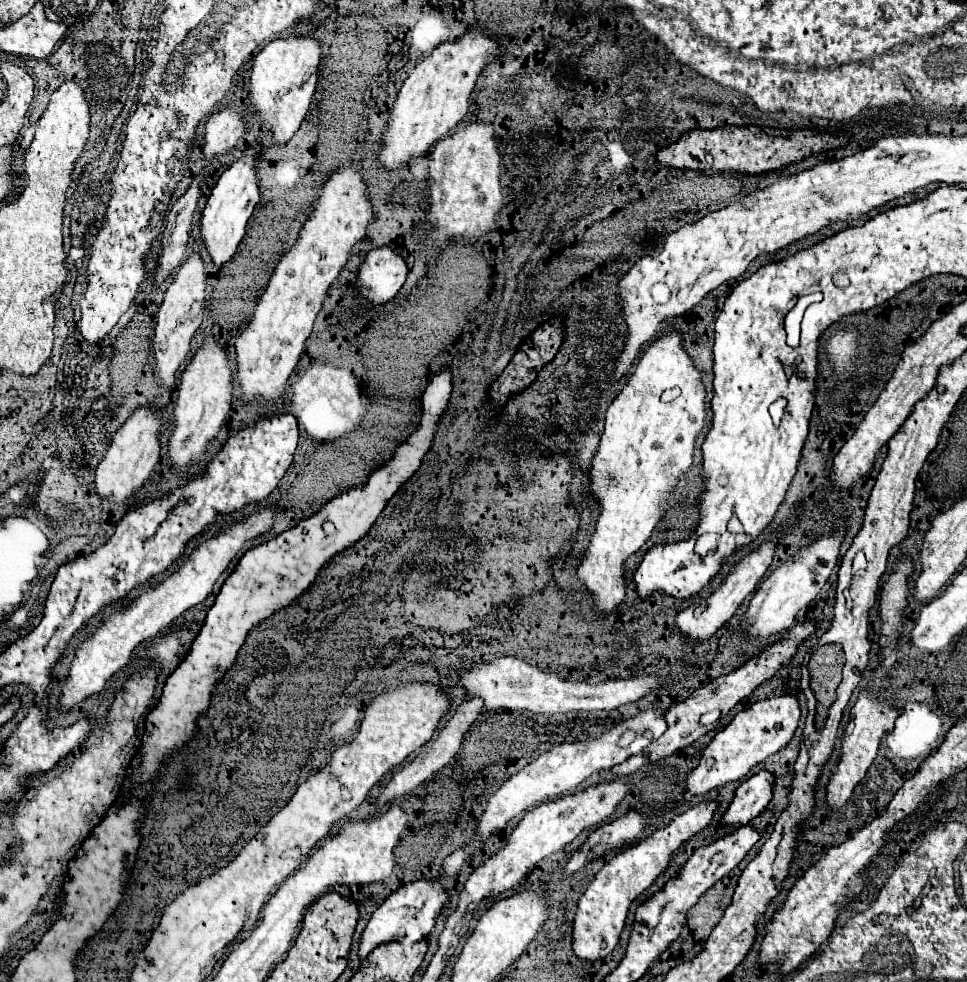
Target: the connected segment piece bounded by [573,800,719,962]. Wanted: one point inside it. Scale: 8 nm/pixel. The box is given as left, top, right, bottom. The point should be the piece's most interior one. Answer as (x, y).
(603, 909)

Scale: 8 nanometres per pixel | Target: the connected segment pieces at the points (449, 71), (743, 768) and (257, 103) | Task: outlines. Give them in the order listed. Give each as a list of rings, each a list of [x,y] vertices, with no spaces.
[[[467,32],[455,42],[445,42],[433,50],[407,78],[389,112],[389,126],[379,150],[379,162],[387,172],[403,168],[409,158],[429,150],[433,142],[447,136],[467,114],[469,96],[479,74],[497,58],[503,56],[503,44],[483,32]]]
[[[793,694],[759,700],[751,708],[739,712],[731,720],[731,724],[725,730],[721,730],[713,738],[713,742],[705,748],[699,766],[687,776],[687,790],[683,792],[683,798],[689,800],[693,796],[703,796],[715,786],[723,786],[727,782],[735,782],[743,778],[753,766],[761,764],[765,758],[779,752],[783,746],[791,742],[799,718],[801,718],[801,710]]]
[[[289,36],[285,40],[269,42],[253,62],[251,76],[251,106],[257,108],[265,124],[271,128],[275,140],[279,144],[287,144],[287,140],[299,130],[311,98],[317,88],[317,74],[321,62],[321,46],[319,40],[311,36]]]

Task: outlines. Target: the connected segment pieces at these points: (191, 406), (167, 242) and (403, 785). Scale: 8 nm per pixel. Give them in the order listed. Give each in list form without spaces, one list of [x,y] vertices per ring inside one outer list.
[[[205,338],[181,374],[179,398],[175,406],[175,430],[169,438],[169,458],[177,468],[187,468],[199,460],[209,442],[217,436],[233,400],[233,368],[225,346],[213,338]]]
[[[197,174],[189,186],[189,190],[173,204],[167,214],[167,226],[163,232],[163,244],[159,254],[159,264],[155,268],[155,286],[161,286],[165,278],[175,270],[175,266],[185,262],[185,248],[189,242],[189,234],[193,230],[193,214],[197,202],[201,198],[205,174]]]
[[[481,698],[465,700],[465,702],[455,710],[455,714],[453,714],[453,718],[447,722],[447,726],[439,732],[439,736],[437,736],[431,744],[427,744],[427,746],[419,752],[419,756],[417,756],[415,760],[411,760],[411,762],[409,762],[407,766],[403,766],[397,774],[393,774],[393,778],[389,780],[389,784],[383,788],[383,794],[379,796],[379,808],[387,806],[387,804],[393,802],[395,798],[405,796],[409,790],[417,788],[421,782],[429,780],[429,778],[431,778],[433,774],[437,774],[443,766],[447,766],[447,764],[451,762],[451,758],[459,752],[465,732],[471,728],[471,724],[473,724],[481,714],[483,714],[483,700],[481,700]]]

